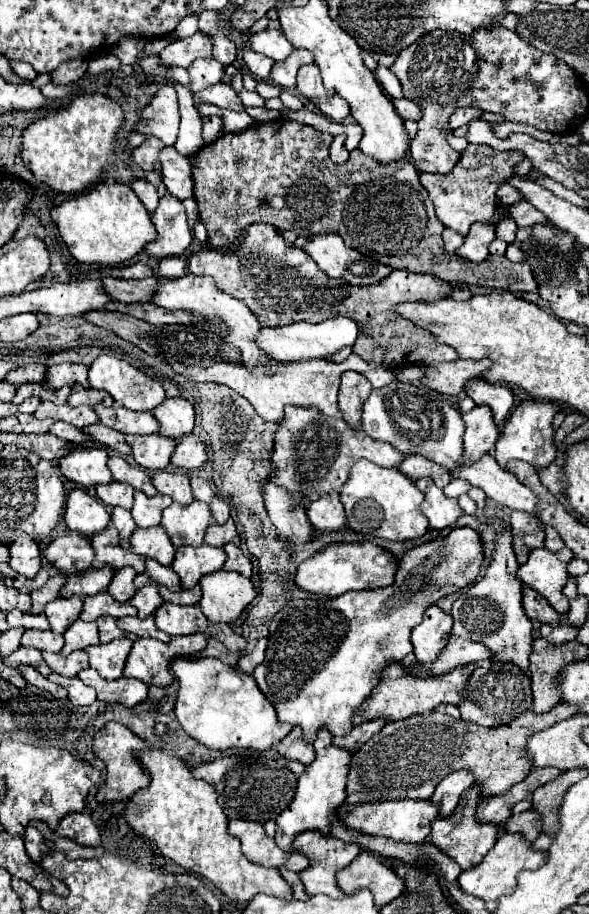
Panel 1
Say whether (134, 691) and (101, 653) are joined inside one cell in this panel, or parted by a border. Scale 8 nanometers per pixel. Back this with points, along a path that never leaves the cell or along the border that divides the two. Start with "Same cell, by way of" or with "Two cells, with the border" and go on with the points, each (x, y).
Two cells, with the border (90, 667), (94, 668), (94, 670), (97, 670), (100, 673), (100, 676), (104, 678), (104, 680), (117, 680), (118, 678), (121, 678), (123, 675)

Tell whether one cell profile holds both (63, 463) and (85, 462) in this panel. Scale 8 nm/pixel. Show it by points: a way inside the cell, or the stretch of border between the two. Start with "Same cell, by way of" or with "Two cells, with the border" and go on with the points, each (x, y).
Same cell, by way of (74, 462)

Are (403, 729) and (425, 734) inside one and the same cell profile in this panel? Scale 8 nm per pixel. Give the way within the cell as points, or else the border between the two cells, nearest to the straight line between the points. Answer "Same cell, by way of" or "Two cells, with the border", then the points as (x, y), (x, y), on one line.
Same cell, by way of (412, 733)

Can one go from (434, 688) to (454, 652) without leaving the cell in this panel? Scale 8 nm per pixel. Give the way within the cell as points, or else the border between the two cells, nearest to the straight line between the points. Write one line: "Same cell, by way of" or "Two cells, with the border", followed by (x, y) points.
Two cells, with the border (419, 676), (419, 679), (430, 679), (430, 676), (445, 675), (446, 672), (450, 672), (454, 668), (466, 667), (470, 664)

